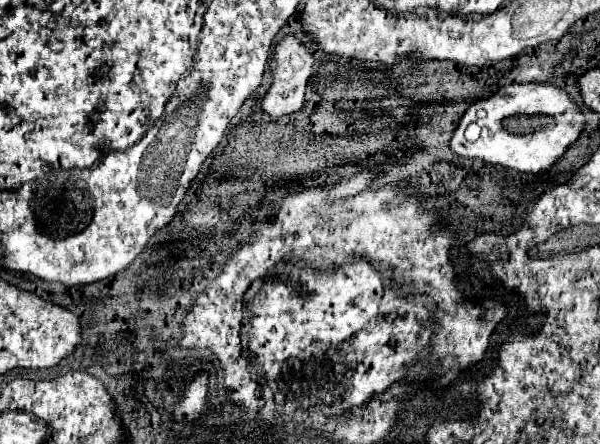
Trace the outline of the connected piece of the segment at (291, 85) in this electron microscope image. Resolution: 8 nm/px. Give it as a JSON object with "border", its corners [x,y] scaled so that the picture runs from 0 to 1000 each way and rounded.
{"border":[[[475,81],[462,113],[458,113],[458,140],[455,140],[455,194],[448,198],[438,234],[435,234],[435,252],[445,257],[452,270],[462,270],[468,261],[488,257],[495,248],[502,248],[505,239],[505,216],[508,216],[508,198],[512,198],[512,180],[522,162],[522,122],[492,86],[492,81]]]}

